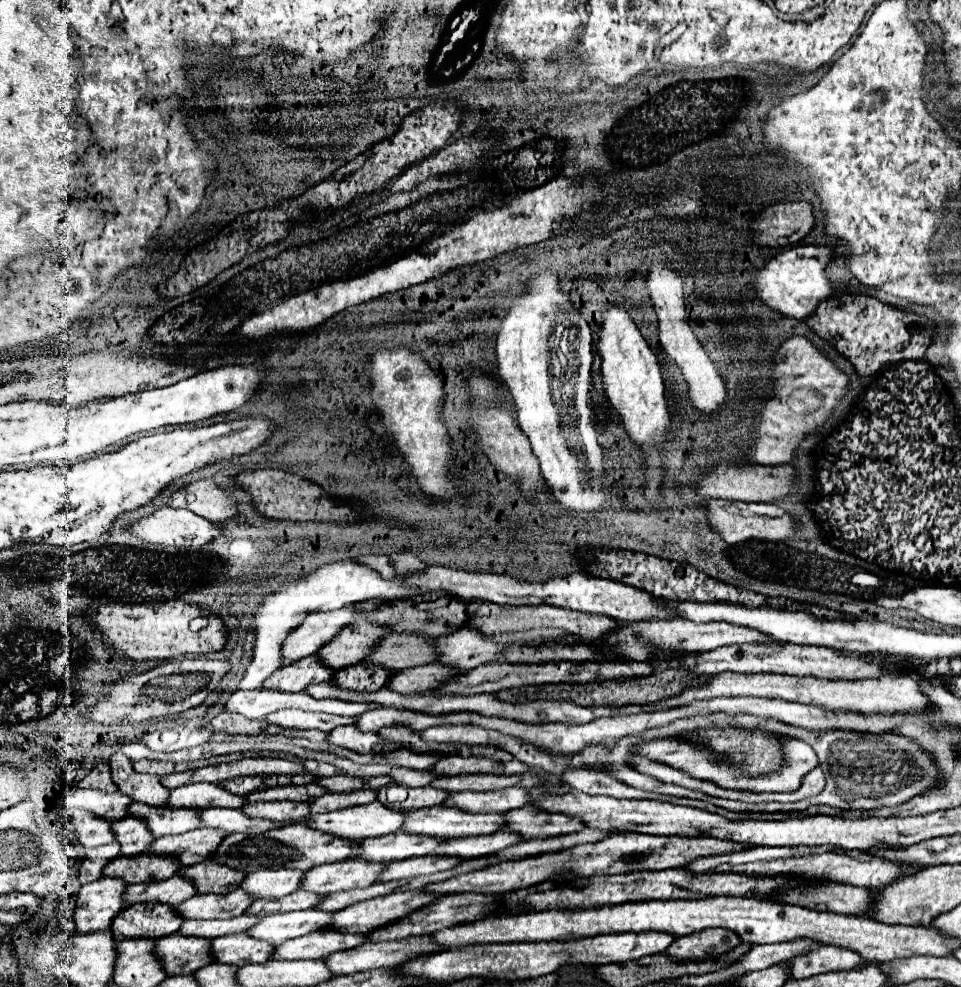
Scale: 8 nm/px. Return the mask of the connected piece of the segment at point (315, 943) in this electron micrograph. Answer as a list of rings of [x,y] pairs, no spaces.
[[[320,930],[306,934],[302,938],[286,940],[284,944],[274,948],[272,960],[318,960],[328,954],[356,948],[366,942],[362,934],[340,934],[334,930]]]

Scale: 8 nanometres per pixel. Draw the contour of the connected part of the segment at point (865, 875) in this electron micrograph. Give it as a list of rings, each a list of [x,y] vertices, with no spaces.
[[[756,846],[732,854],[722,854],[722,856],[706,856],[698,858],[692,864],[688,864],[688,870],[694,874],[704,874],[704,872],[742,872],[748,876],[784,876],[784,874],[796,874],[796,876],[806,876],[808,880],[814,878],[826,878],[832,882],[842,882],[842,884],[852,884],[852,886],[864,886],[870,890],[884,888],[892,884],[892,880],[898,880],[902,876],[912,876],[914,872],[920,872],[920,866],[912,864],[902,864],[902,862],[892,862],[880,856],[874,856],[870,852],[862,850],[844,850],[836,846],[796,846],[796,848],[768,848],[768,846]]]

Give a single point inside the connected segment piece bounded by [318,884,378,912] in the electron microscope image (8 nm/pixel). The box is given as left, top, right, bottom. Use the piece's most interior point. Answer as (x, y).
(338, 900)

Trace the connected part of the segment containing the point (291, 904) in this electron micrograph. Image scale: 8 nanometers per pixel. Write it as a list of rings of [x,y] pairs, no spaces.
[[[298,888],[298,892],[292,892],[292,894],[288,894],[288,896],[278,898],[282,912],[288,912],[288,910],[308,910],[308,908],[312,908],[318,900],[320,900],[318,894],[306,892],[306,890],[302,890],[302,888]]]

